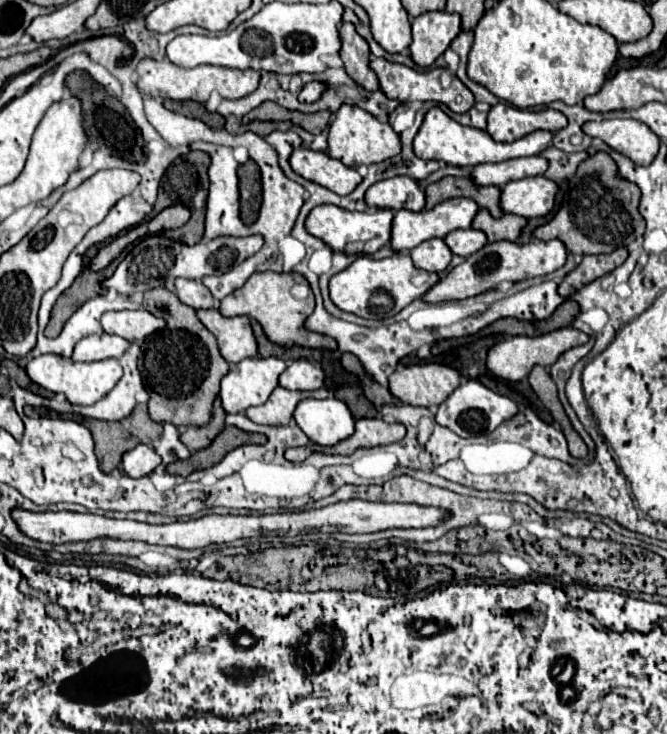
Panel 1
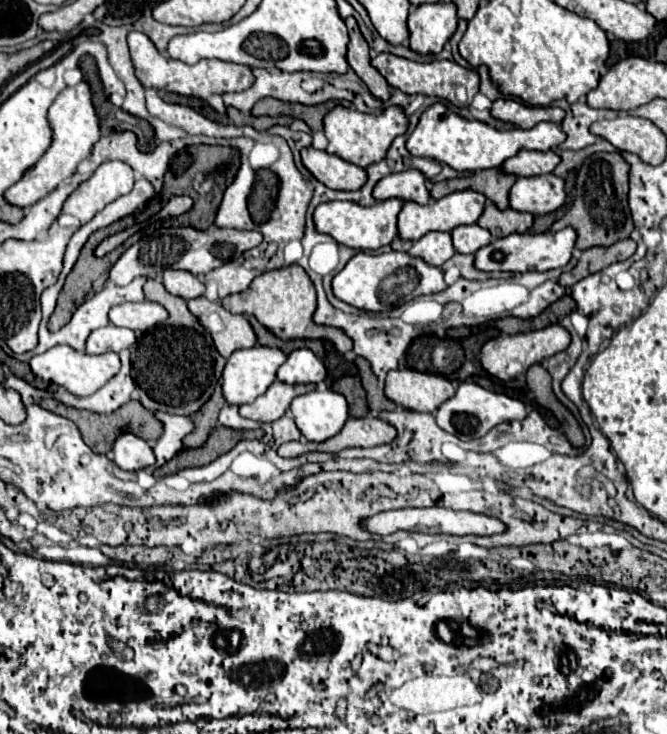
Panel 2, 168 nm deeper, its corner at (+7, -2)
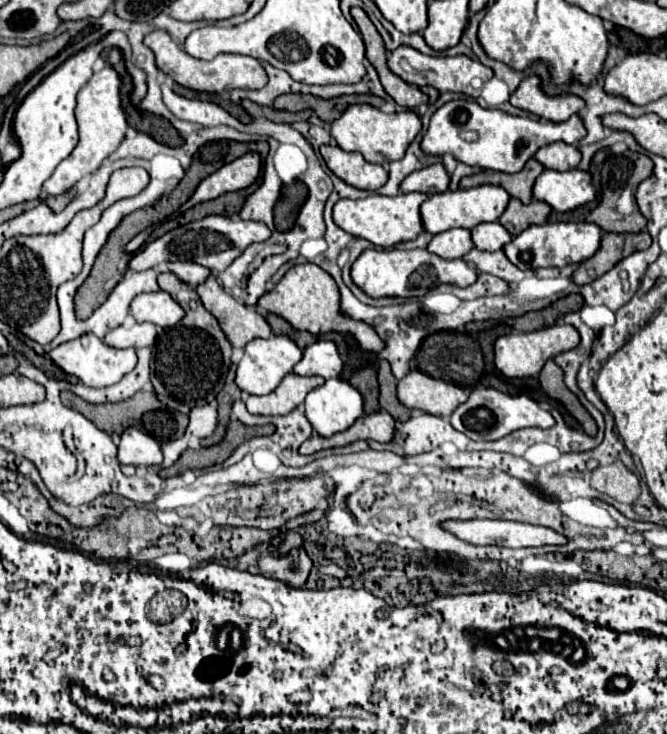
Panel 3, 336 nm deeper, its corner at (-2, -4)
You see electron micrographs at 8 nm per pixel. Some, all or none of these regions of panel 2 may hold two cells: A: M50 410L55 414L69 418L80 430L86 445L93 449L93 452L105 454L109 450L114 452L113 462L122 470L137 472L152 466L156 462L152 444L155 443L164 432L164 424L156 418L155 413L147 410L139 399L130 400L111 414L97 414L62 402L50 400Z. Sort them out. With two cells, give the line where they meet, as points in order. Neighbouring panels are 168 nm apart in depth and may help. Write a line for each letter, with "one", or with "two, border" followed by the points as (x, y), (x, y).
A: two, border (151, 444), (130, 431), (124, 431), (113, 442), (111, 448)

